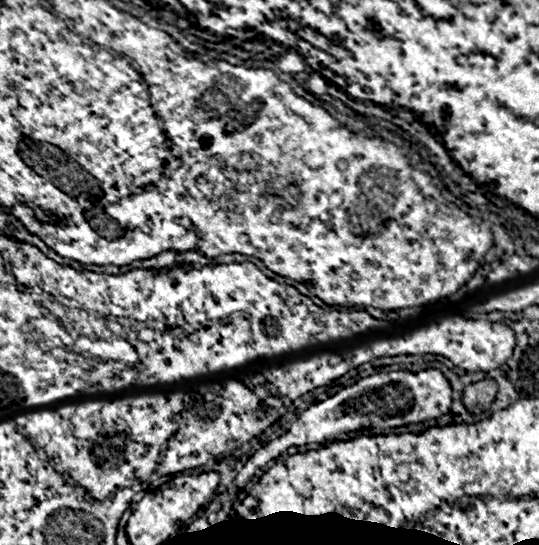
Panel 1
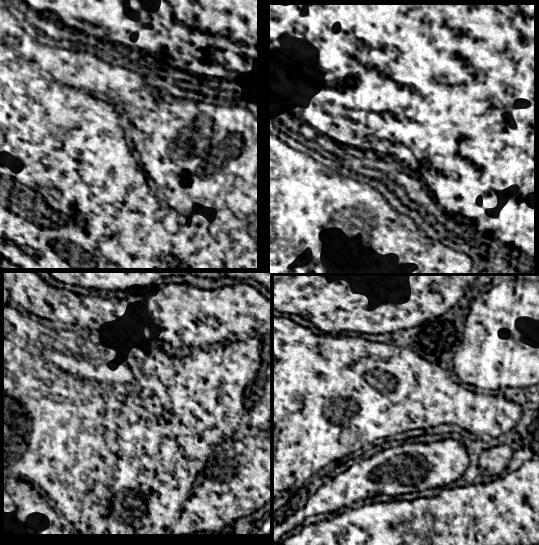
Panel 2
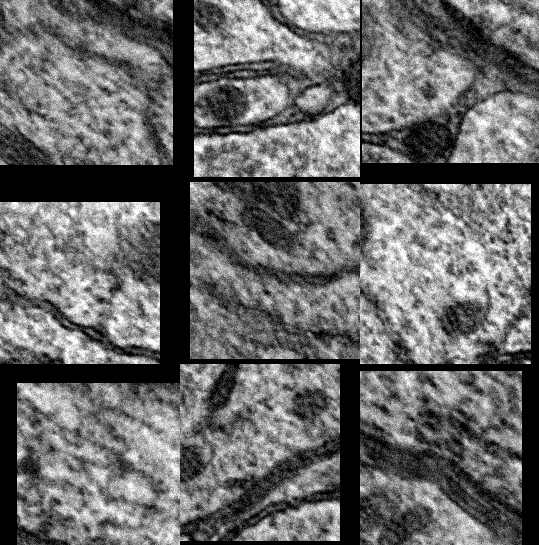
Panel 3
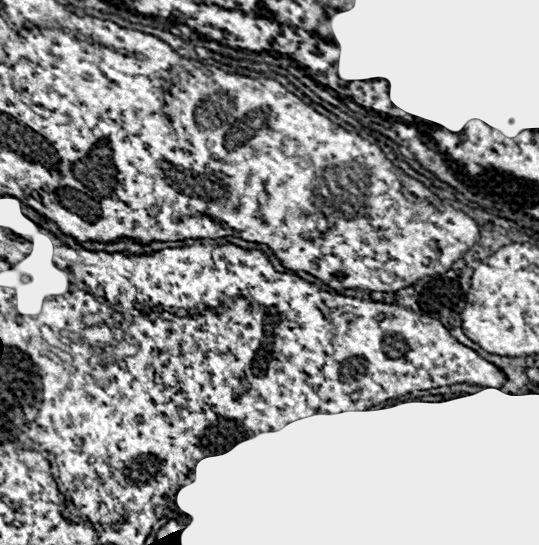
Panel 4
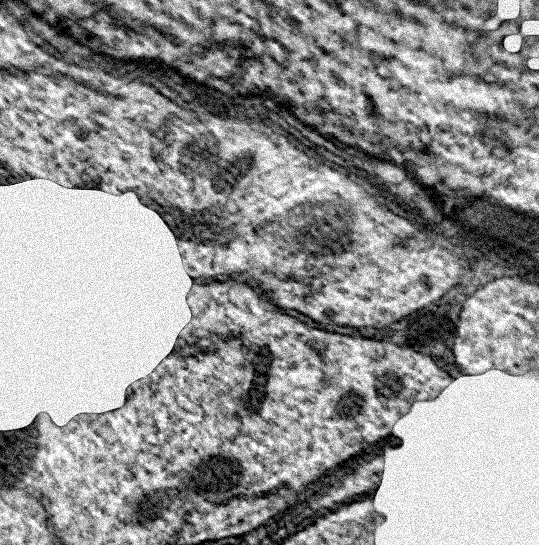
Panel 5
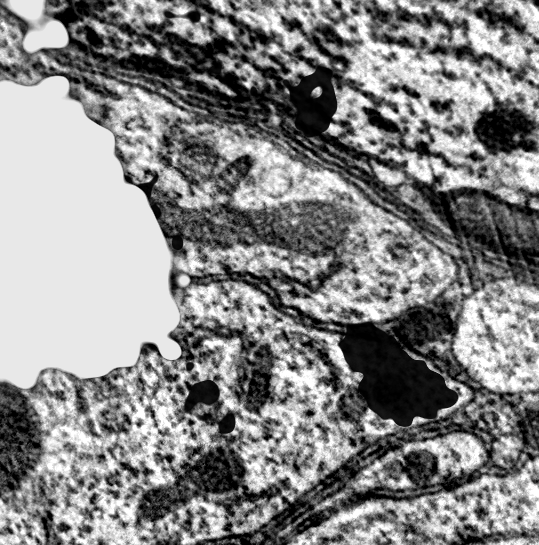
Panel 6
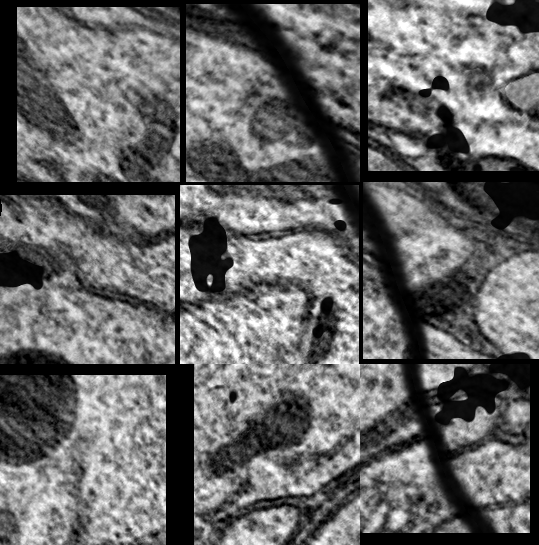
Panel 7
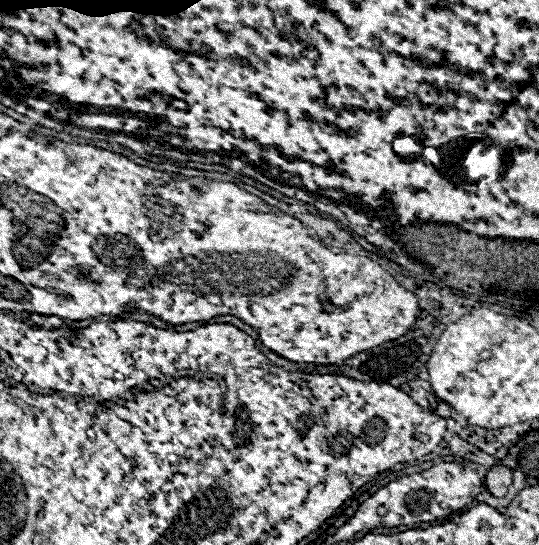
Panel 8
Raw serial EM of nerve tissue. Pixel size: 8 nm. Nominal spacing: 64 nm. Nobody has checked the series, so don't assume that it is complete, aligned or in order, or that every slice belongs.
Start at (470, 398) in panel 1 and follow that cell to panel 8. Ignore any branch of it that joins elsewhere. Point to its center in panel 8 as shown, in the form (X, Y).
(498, 478)

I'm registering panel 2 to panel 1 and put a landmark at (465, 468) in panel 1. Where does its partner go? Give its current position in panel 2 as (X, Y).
(477, 526)

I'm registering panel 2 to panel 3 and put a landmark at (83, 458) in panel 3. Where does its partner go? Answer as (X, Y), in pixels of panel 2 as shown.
(405, 72)

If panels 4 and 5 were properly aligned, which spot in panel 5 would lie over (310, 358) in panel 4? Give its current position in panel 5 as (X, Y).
(302, 397)

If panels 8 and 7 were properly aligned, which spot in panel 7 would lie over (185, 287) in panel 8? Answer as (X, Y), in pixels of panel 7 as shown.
(272, 193)

